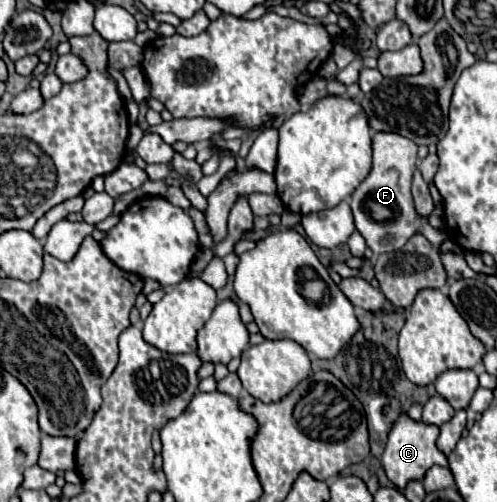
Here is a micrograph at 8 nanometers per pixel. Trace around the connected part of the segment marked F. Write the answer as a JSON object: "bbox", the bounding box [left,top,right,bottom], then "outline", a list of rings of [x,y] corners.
{"bbox":[350,132,446,256],"outline":[[[374,132],[372,134],[372,170],[366,180],[354,190],[350,196],[350,208],[354,212],[356,230],[364,236],[366,246],[378,256],[384,252],[394,252],[406,244],[406,240],[414,234],[426,236],[426,240],[438,248],[446,238],[436,232],[424,216],[420,216],[414,208],[414,200],[410,194],[412,172],[416,168],[416,150],[418,146],[404,136],[392,132]]]}

